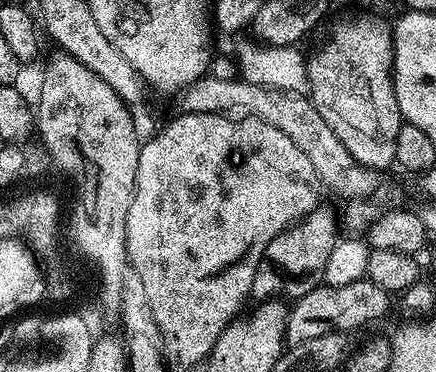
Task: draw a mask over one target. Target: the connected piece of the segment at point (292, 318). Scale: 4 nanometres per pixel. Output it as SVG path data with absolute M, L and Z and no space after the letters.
M369 279L344 283L344 287L332 287L323 283L289 306L286 315L286 345L299 345L308 339L320 339L329 333L353 334L353 329L362 329L365 325L380 320L389 311L390 301L391 294L376 287Z

